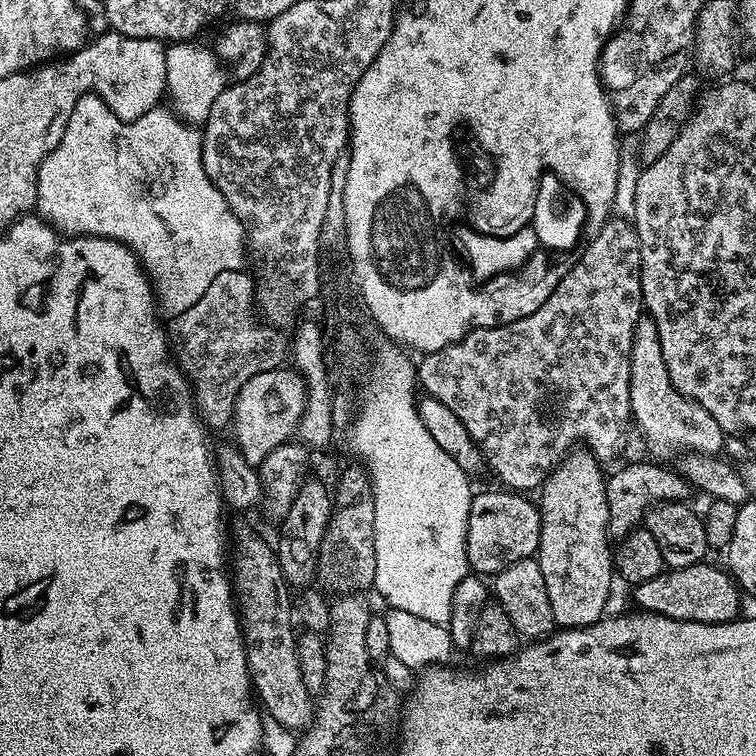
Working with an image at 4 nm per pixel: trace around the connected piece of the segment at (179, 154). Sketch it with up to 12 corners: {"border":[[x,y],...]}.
{"border":[[78,98],[35,211],[135,252],[159,311],[245,271],[242,222],[168,106]]}

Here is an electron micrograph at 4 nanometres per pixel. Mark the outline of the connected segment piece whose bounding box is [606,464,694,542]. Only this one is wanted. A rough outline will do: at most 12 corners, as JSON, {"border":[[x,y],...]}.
{"border":[[628,464],[606,480],[608,535],[641,527],[646,509],[694,489],[656,464]]}

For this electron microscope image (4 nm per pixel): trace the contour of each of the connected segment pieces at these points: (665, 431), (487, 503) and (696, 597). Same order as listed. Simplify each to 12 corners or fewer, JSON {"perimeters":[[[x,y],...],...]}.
{"perimeters":[[[636,323],[631,419],[660,452],[716,456],[726,434],[670,382],[658,330]],[[516,490],[477,491],[473,573],[495,577],[540,545],[540,510]],[[723,567],[668,568],[631,589],[635,607],[725,624],[742,592]]]}

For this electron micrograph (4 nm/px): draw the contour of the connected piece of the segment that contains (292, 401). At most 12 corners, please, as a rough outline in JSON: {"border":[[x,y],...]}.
{"border":[[291,366],[238,390],[230,428],[246,462],[296,436],[307,397]]}

